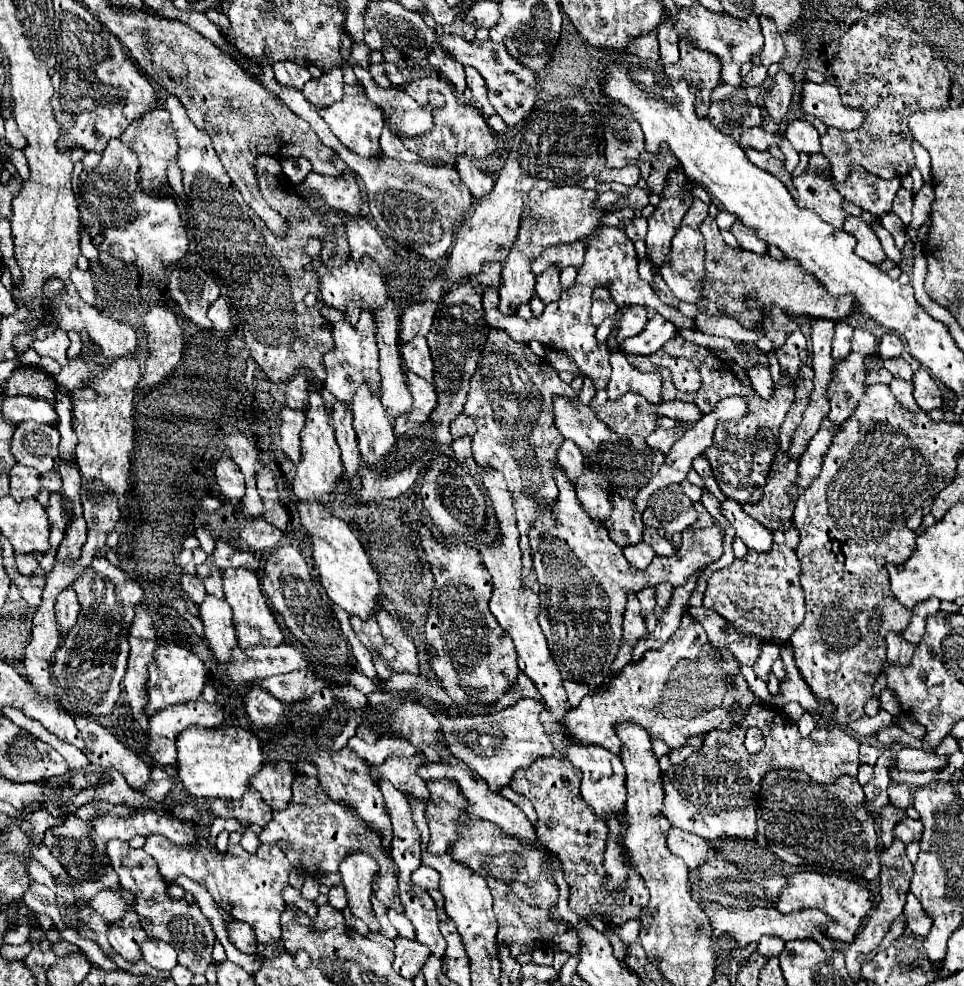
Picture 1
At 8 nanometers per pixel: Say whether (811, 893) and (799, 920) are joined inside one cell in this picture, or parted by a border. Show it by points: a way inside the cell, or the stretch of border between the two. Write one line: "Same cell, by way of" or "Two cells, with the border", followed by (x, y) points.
Two cells, with the border (775, 906), (778, 911), (785, 913), (801, 911), (802, 909), (822, 910), (829, 917), (829, 924), (825, 924), (823, 928), (824, 934), (834, 940)

